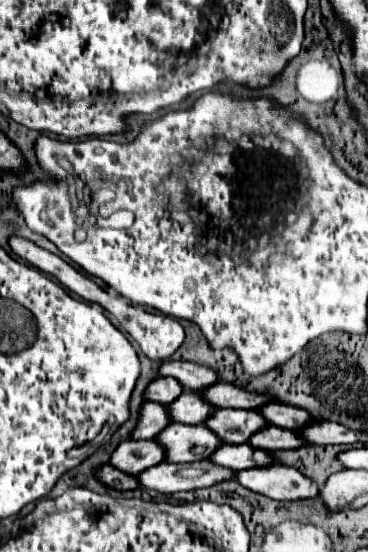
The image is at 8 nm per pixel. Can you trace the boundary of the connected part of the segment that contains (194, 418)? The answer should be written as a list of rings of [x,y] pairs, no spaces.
[[[183,389],[179,399],[175,399],[169,405],[171,419],[179,421],[179,423],[187,423],[187,425],[203,423],[203,419],[207,419],[207,415],[211,415],[211,411],[215,411],[215,407],[211,407],[211,403],[203,401],[203,397],[199,393],[189,391],[189,389]]]

